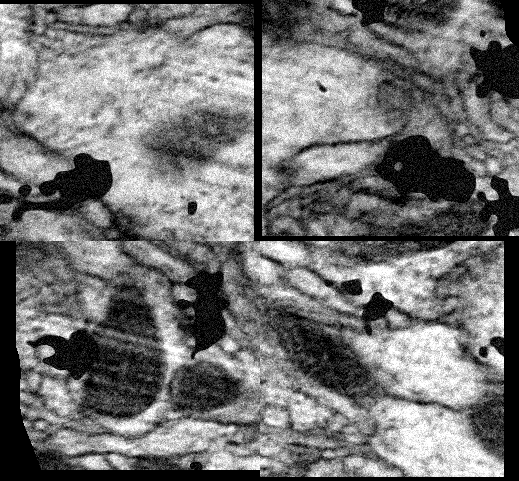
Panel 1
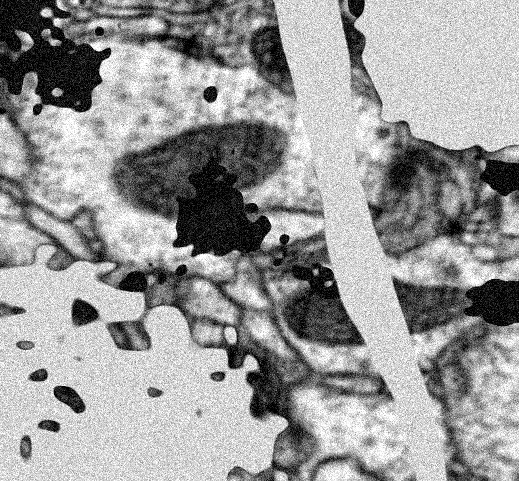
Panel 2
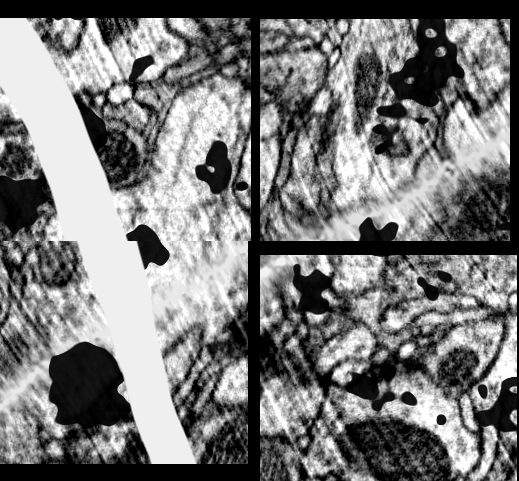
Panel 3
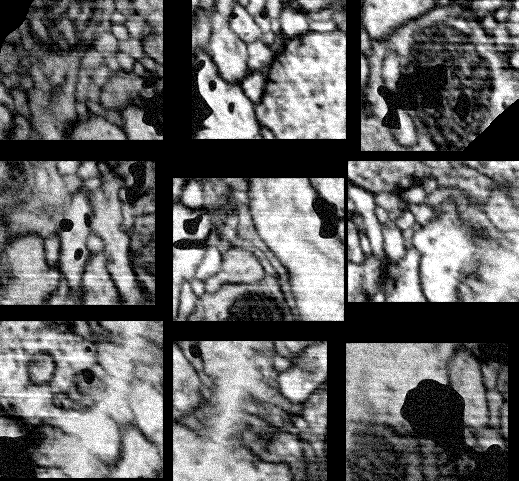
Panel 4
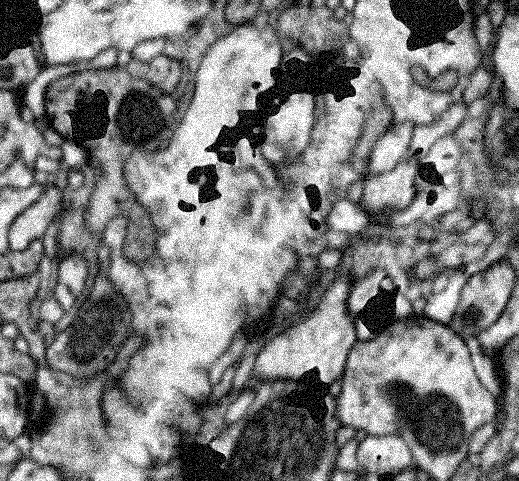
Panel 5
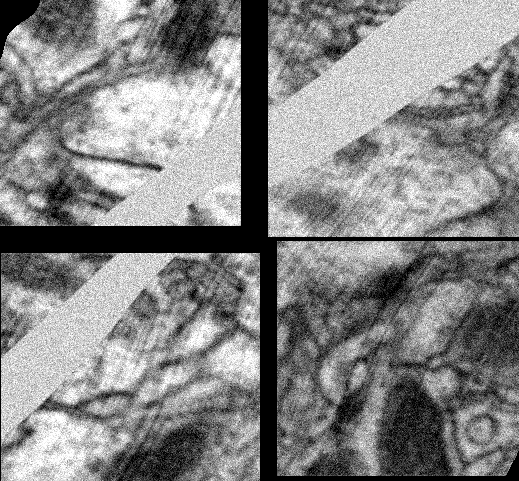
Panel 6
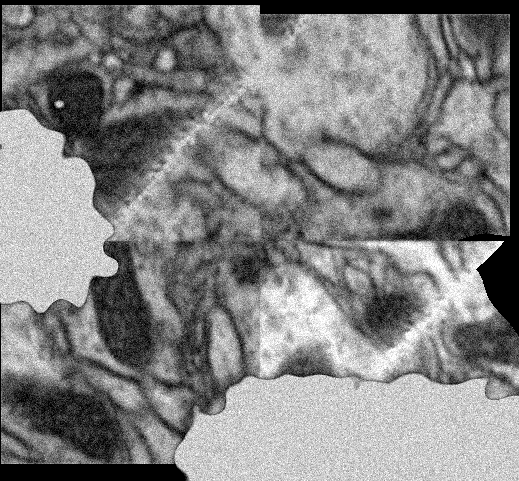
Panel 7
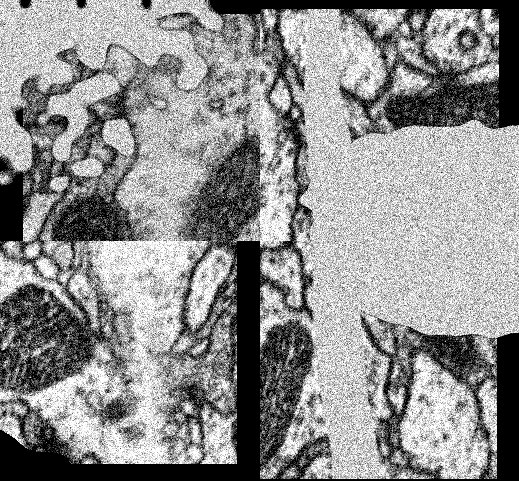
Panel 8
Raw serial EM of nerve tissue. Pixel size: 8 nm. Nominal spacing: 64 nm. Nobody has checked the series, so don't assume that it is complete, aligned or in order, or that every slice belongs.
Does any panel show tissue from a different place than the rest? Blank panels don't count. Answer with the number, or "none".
none

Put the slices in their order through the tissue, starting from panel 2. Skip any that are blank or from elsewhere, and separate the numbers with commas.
2, 7, 8, 1, 6, 3, 5, 4

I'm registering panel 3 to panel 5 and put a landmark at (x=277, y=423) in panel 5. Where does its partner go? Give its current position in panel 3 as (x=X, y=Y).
(x=241, y=438)

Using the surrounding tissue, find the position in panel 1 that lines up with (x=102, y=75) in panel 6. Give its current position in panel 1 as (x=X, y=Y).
(x=375, y=46)

